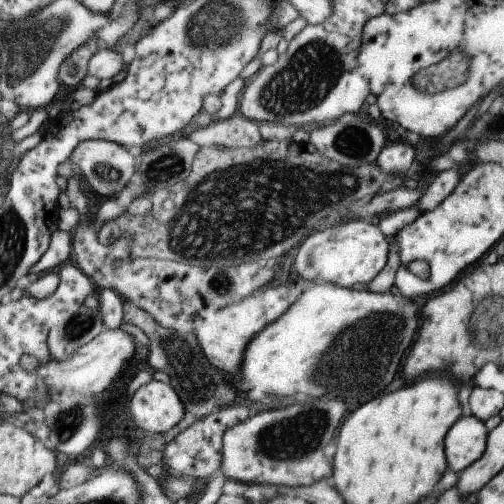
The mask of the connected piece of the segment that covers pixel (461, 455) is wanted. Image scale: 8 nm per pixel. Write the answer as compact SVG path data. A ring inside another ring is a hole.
M473 415L462 416L446 436L446 457L449 467L462 473L485 452L489 431L484 422Z

